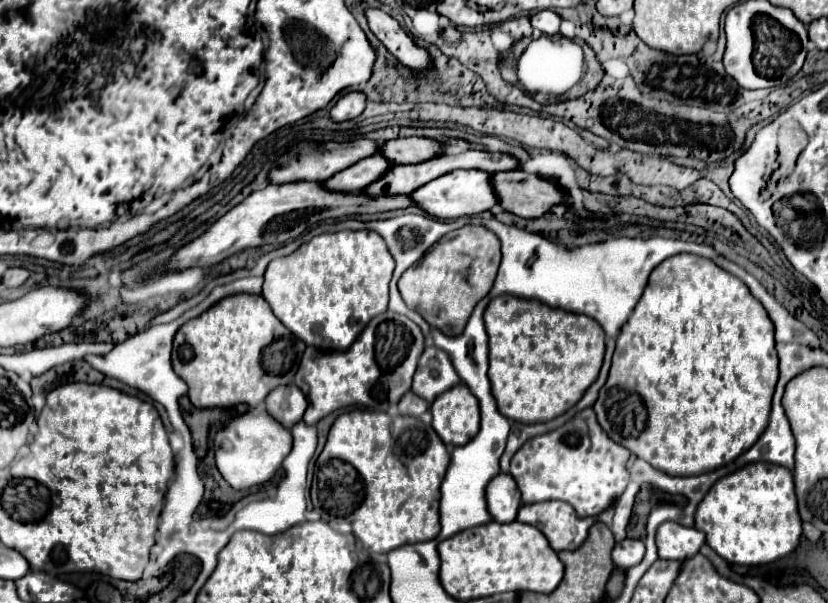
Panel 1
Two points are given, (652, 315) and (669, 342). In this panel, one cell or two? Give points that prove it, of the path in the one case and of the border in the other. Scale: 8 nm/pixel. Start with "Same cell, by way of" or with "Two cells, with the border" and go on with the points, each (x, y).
Same cell, by way of (649, 336)

